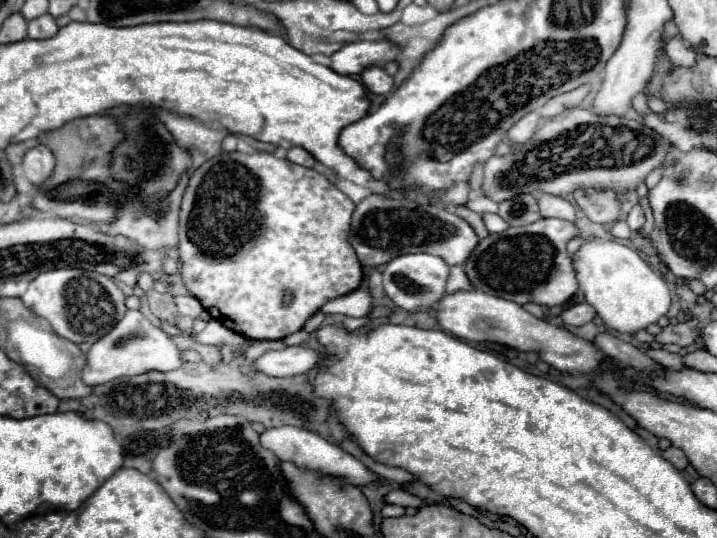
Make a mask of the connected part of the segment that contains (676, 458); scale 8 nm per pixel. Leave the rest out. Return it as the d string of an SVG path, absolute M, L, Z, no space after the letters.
M671 445L669 449L665 449L665 451L663 451L663 457L665 457L669 463L673 463L673 465L675 465L679 471L681 471L681 469L685 469L685 467L689 465L689 461L687 461L685 453L683 453L681 449L673 447L673 445Z

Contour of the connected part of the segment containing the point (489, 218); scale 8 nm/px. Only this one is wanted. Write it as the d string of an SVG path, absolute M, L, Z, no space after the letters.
M483 215L483 221L485 221L489 233L501 233L509 227L507 221L503 221L499 215Z

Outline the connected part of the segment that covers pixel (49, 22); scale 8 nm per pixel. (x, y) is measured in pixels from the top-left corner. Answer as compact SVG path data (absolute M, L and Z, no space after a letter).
M49 13L35 17L29 21L29 37L31 39L43 39L43 37L53 37L57 33L57 23L55 17L51 17Z

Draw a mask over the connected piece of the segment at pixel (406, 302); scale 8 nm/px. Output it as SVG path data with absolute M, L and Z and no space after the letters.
M415 253L415 255L395 257L387 263L383 271L383 289L385 289L385 295L399 309L405 309L409 313L425 313L445 297L449 271L451 271L451 265L447 265L441 257L435 257L435 255Z

